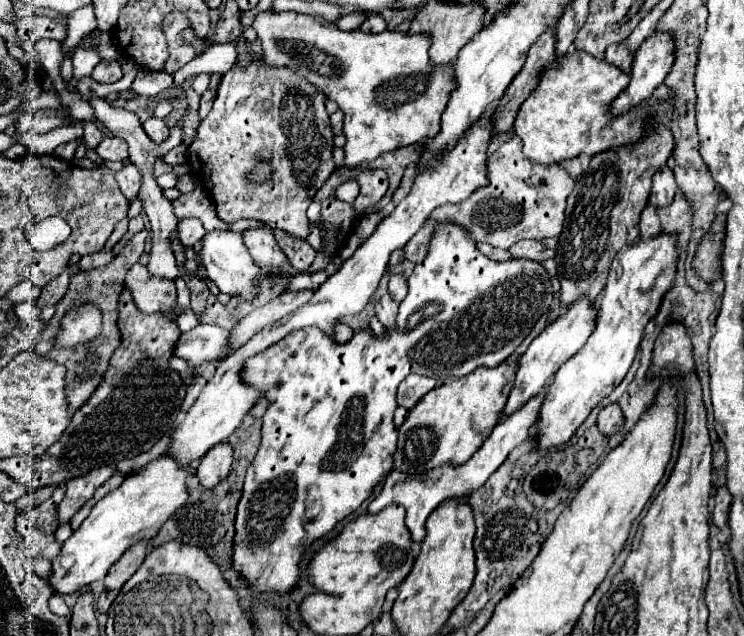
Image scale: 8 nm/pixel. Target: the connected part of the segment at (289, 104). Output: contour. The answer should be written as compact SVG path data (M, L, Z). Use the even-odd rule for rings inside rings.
M251 62L245 68L235 66L223 74L215 104L207 118L201 120L195 138L187 148L187 158L191 170L195 172L193 178L209 188L217 204L219 220L235 222L241 218L255 218L265 222L269 228L281 228L285 232L291 232L293 236L307 238L307 206L313 200L315 192L335 170L335 164L331 162L331 150L333 132L329 114L325 110L325 96L307 80L295 80L289 70L277 70L267 64L257 66L255 62ZM257 160L269 160L273 166L273 176L263 184L251 184L245 180L247 170Z

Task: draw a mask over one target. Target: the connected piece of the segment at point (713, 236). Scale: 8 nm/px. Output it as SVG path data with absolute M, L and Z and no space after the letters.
M717 210L711 230L699 242L695 258L693 258L693 268L695 268L697 276L705 282L715 282L721 278L719 254L721 254L723 236L725 236L725 212Z

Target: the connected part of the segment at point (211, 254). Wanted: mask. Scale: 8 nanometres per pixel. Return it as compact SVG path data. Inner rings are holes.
M229 230L205 232L205 236L201 238L199 256L207 268L207 276L219 286L221 292L225 292L229 296L241 296L245 300L251 300L255 296L255 280L259 278L261 272L255 266L253 258L249 256L239 232L229 232Z

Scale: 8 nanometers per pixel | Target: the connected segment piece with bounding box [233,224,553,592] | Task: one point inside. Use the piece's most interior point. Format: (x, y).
(328, 435)

